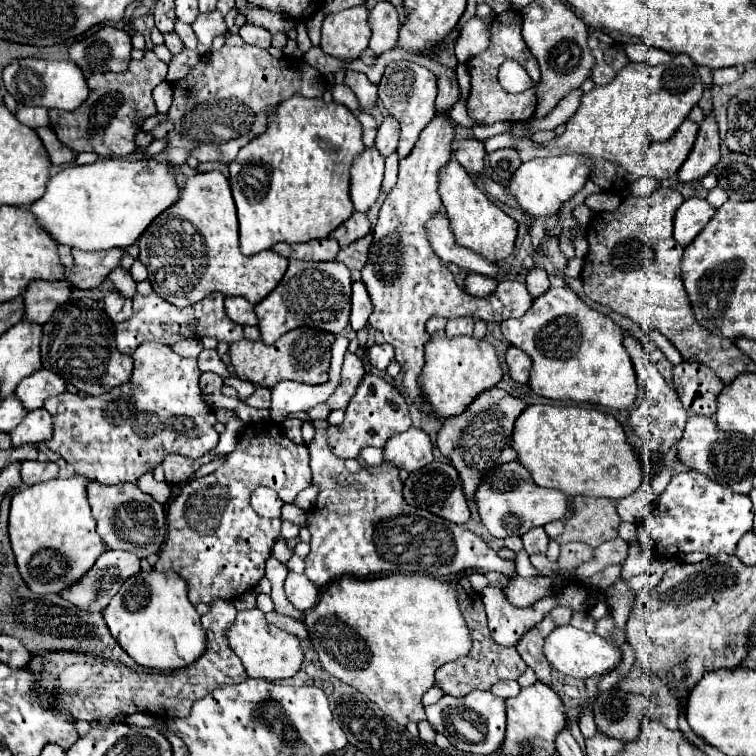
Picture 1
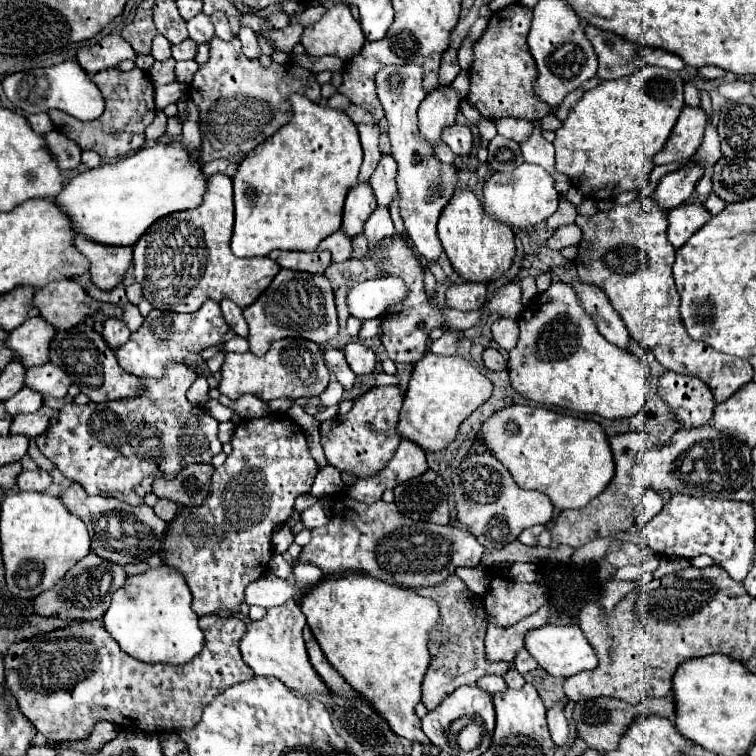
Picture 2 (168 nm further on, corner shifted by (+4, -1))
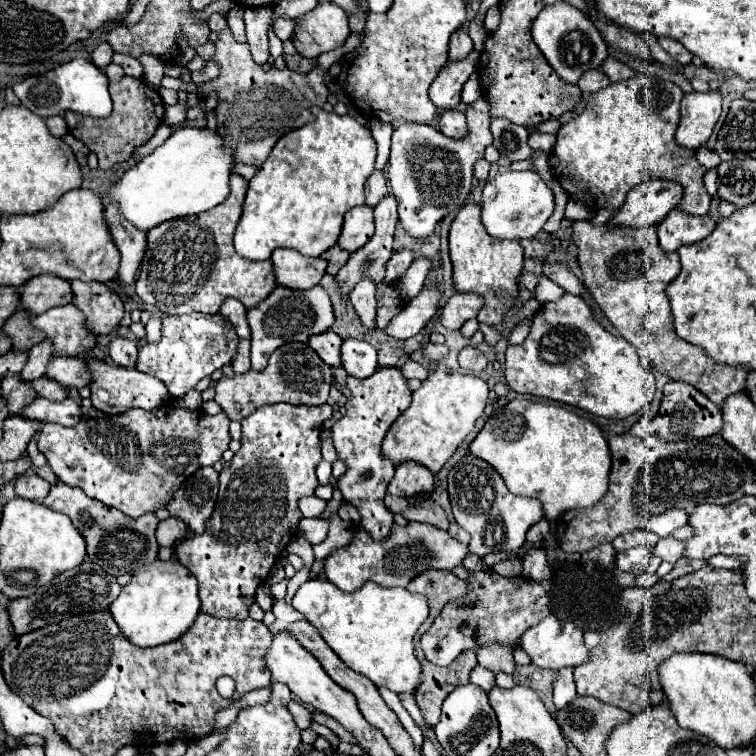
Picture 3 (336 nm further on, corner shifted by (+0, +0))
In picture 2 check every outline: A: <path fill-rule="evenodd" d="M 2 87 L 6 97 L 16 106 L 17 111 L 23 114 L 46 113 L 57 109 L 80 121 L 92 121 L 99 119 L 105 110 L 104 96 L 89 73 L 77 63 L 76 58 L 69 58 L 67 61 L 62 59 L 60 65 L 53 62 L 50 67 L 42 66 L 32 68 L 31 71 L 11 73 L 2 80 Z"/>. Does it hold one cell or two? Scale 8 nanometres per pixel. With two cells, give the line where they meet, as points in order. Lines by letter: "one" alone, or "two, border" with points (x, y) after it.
A: one

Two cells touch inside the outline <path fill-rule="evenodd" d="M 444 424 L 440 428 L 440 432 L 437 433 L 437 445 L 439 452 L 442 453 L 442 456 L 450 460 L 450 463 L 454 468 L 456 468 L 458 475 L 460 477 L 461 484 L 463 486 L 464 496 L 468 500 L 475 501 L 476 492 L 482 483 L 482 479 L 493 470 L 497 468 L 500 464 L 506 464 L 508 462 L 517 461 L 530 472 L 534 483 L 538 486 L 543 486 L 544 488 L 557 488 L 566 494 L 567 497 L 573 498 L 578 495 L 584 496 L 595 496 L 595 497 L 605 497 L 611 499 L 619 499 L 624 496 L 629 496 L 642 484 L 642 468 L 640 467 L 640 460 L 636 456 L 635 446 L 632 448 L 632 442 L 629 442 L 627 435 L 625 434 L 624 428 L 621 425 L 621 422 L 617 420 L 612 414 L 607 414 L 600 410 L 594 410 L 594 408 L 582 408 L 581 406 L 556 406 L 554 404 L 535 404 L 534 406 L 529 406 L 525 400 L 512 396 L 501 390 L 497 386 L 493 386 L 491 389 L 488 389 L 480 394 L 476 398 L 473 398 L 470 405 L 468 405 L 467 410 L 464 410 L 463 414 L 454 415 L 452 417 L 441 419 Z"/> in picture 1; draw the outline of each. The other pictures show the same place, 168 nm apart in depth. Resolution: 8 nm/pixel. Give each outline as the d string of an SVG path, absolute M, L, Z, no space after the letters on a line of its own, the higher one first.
M493 386L473 398L463 414L441 419L444 424L437 433L438 450L456 468L464 496L468 500L475 501L480 483L489 471L500 464L518 461L516 449L512 447L511 436L514 433L516 419L527 406L525 400Z
M535 404L527 406L514 423L511 436L518 461L530 472L534 483L544 488L557 488L573 498L578 495L619 499L629 496L642 484L642 468L635 446L629 442L621 422L612 414L581 406Z

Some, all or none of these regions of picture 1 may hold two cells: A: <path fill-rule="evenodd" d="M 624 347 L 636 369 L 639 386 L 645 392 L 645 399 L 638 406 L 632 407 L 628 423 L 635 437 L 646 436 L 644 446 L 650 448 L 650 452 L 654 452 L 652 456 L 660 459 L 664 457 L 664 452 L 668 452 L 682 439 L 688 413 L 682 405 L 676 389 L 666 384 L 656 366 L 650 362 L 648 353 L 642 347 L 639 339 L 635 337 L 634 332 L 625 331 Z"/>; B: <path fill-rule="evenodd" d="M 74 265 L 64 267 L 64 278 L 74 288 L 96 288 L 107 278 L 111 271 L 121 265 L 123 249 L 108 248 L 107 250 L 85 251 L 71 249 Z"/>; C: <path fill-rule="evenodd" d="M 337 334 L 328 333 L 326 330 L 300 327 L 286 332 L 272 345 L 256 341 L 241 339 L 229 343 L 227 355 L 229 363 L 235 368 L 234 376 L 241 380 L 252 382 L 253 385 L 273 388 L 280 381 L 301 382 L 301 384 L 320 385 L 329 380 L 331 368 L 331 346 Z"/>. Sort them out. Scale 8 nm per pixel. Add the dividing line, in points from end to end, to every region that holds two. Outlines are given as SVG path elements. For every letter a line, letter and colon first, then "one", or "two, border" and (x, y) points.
A: one
B: one
C: one

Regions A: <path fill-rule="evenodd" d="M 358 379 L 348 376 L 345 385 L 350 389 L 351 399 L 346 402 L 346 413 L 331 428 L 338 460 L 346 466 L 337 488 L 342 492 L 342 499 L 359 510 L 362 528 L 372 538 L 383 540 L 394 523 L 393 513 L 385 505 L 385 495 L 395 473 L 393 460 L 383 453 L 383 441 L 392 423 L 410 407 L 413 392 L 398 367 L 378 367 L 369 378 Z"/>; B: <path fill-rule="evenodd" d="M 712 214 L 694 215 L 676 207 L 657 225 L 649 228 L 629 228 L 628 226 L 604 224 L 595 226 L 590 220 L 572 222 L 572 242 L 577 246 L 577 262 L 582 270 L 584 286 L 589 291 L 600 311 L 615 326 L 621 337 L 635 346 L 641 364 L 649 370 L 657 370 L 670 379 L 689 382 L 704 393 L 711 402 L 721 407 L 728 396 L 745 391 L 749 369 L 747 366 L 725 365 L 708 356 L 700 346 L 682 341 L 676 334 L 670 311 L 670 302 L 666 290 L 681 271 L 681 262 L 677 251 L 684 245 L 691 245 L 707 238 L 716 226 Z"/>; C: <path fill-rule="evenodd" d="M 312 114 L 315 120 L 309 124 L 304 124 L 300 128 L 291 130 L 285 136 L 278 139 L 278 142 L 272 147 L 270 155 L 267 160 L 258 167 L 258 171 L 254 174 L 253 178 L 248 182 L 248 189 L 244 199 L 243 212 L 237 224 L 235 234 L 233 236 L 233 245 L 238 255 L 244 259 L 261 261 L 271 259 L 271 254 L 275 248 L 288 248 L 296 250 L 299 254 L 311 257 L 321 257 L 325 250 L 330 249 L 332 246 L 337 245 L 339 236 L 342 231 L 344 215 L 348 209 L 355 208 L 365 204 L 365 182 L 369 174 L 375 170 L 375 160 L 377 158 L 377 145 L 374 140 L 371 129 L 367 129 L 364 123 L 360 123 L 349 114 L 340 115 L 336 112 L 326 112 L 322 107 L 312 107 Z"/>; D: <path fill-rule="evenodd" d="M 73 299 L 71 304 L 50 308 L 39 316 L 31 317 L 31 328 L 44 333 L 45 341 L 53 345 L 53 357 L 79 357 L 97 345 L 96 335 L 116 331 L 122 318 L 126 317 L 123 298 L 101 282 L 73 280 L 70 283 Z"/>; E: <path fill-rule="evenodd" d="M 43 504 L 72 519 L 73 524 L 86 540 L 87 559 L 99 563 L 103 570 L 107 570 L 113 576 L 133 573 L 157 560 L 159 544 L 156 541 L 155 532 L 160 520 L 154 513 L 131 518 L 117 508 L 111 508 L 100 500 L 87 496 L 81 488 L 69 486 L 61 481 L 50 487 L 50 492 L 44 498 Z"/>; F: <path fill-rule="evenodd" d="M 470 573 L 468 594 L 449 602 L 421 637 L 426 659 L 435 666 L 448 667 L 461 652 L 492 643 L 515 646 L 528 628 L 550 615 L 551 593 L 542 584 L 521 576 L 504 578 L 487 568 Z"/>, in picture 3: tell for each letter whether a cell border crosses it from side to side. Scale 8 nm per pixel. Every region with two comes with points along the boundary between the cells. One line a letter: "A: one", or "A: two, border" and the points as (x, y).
A: one
B: two, border (657, 225), (656, 233), (659, 245), (666, 251), (676, 251)
C: one
D: two, border (71, 304), (73, 303), (81, 311), (84, 318), (84, 326), (95, 336)
E: one
F: one

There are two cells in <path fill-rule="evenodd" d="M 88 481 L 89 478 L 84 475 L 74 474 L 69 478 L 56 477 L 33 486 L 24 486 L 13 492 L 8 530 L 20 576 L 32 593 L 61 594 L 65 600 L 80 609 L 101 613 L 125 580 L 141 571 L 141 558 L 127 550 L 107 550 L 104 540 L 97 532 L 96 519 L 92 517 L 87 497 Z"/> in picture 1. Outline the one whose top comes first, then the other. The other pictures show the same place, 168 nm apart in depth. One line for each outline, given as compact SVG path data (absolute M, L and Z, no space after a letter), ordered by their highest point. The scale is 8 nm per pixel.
M74 474L69 478L56 477L33 486L24 486L23 489L12 493L8 526L10 542L20 576L32 593L61 594L62 590L79 582L96 564L98 557L107 550L104 540L97 532L96 519L92 517L87 497L88 481L89 478L84 475Z
M105 550L96 560L96 564L73 586L62 590L61 596L72 605L88 612L102 612L110 599L118 593L127 578L141 571L140 559L127 550Z

